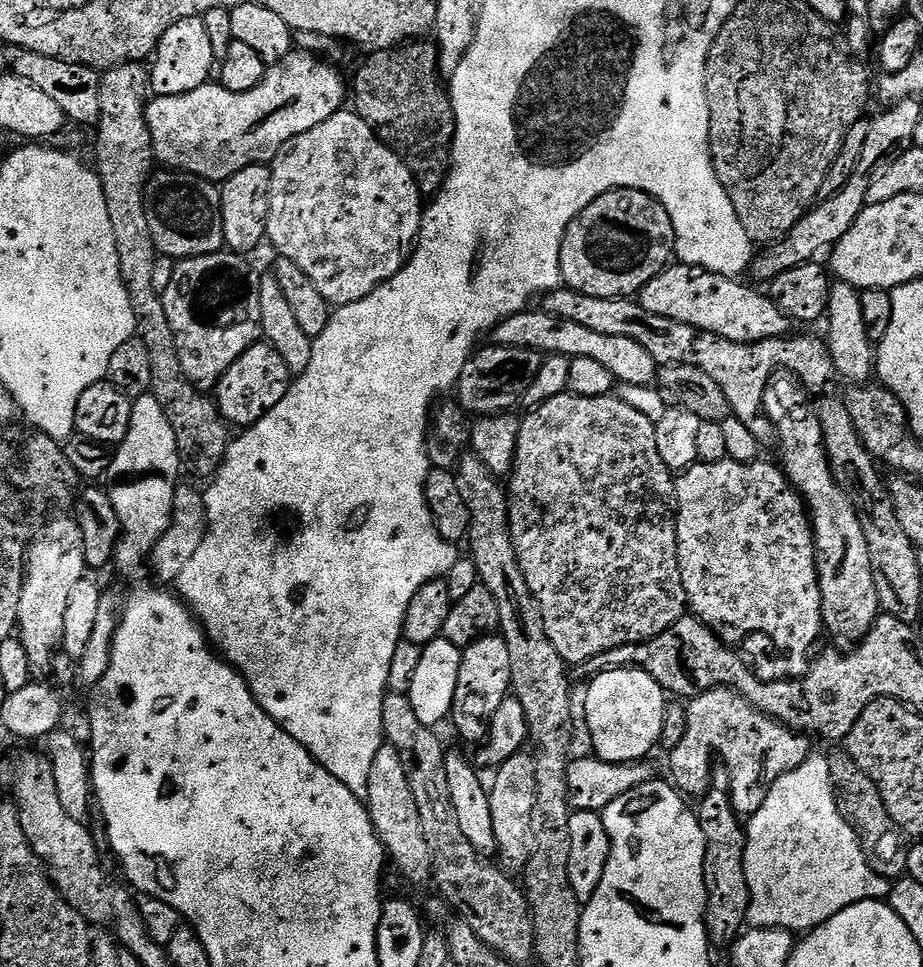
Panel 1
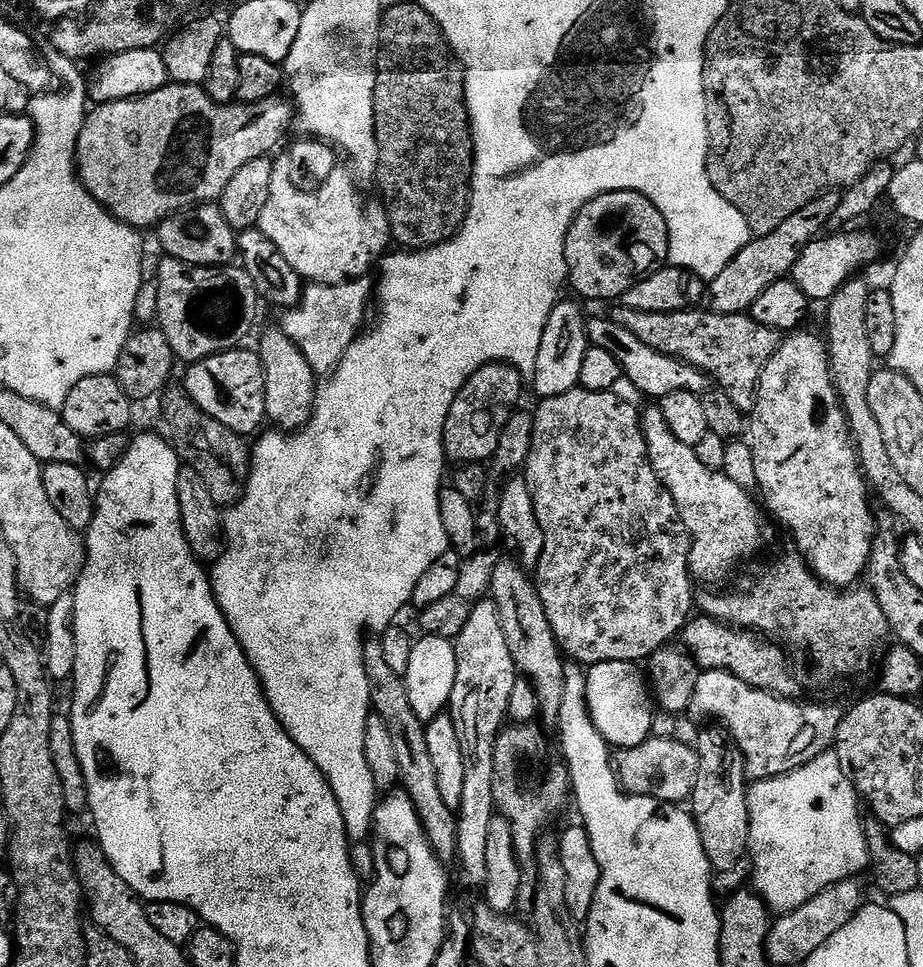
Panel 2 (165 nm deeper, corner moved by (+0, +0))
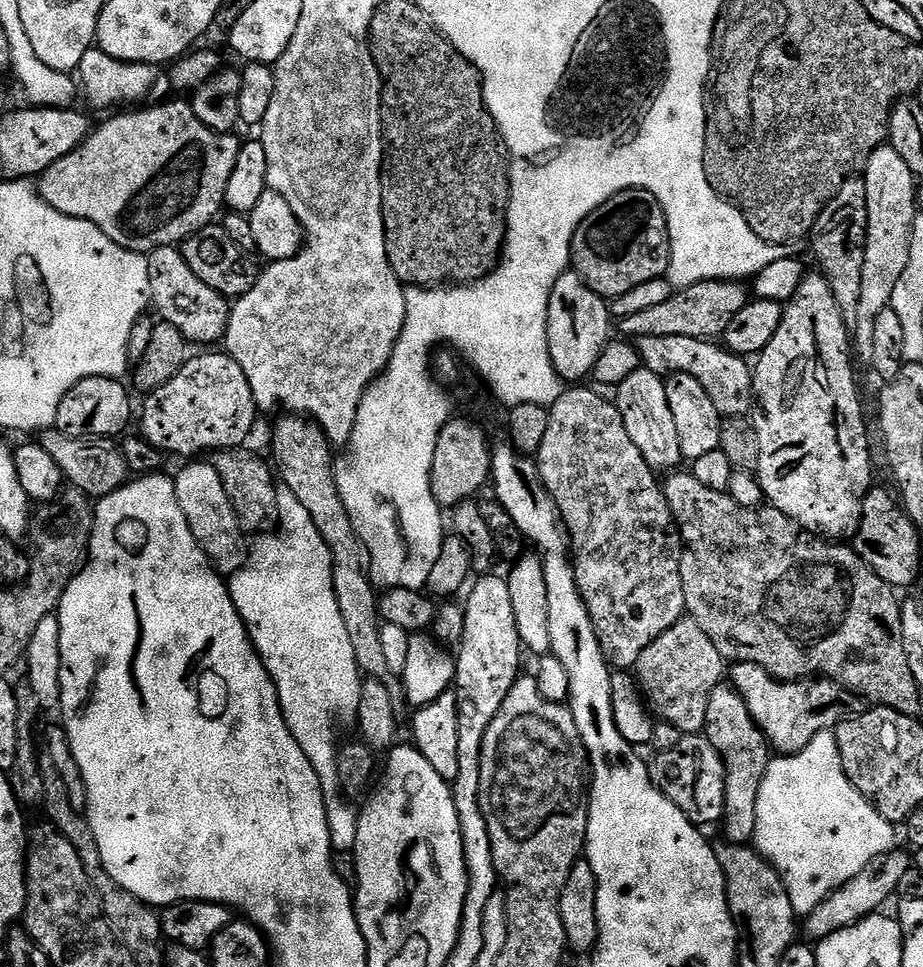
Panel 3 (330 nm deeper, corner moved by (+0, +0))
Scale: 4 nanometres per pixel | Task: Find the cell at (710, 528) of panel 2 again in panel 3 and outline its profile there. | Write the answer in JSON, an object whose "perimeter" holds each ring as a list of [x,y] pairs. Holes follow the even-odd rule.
{"perimeter":[[[641,367],[626,378],[626,382],[618,385],[614,397],[617,410],[622,414],[622,422],[626,422],[626,434],[630,434],[634,446],[642,450],[642,458],[653,470],[668,468],[672,470],[681,463],[678,446],[678,429],[674,426],[674,414],[670,414],[670,402],[666,398],[665,377],[654,374],[649,368]]]}

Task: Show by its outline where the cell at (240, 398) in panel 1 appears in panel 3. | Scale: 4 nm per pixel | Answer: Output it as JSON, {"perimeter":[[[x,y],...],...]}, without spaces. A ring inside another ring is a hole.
{"perimeter":[[[216,350],[205,351],[205,356],[193,355],[164,388],[147,393],[144,413],[138,416],[139,431],[169,457],[196,458],[199,452],[211,454],[239,448],[256,424],[258,409],[242,366],[223,351],[212,351]]]}

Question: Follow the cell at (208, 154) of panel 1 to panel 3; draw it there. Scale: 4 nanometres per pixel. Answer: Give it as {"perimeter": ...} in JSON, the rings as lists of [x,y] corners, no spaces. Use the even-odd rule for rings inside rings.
{"perimeter":[[[176,99],[180,100],[168,100],[165,104],[154,105],[153,108],[142,108],[146,106],[140,106],[136,108],[138,109],[137,112],[124,112],[121,116],[112,116],[109,120],[102,121],[97,128],[95,125],[78,148],[75,148],[70,154],[66,154],[66,158],[58,158],[58,162],[54,162],[54,166],[47,168],[43,176],[39,177],[38,191],[40,197],[51,208],[66,214],[70,218],[90,221],[94,226],[98,226],[98,230],[102,230],[102,234],[106,234],[106,238],[118,242],[118,246],[129,248],[132,252],[147,254],[153,252],[156,248],[180,246],[198,230],[209,227],[215,221],[212,219],[216,215],[218,215],[217,217],[221,215],[220,208],[223,209],[225,207],[226,182],[230,182],[230,174],[234,170],[234,162],[238,162],[242,140],[241,137],[236,137],[238,136],[236,134],[215,132],[209,126],[204,126],[198,120],[198,116],[187,99]]]}

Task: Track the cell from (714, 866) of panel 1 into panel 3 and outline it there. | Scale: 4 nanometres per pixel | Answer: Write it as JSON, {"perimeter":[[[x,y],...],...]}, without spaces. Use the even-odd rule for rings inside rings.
{"perimeter":[[[721,682],[714,690],[714,694],[710,694],[710,706],[706,706],[703,735],[708,737],[708,741],[724,763],[726,806],[722,821],[723,839],[729,844],[748,844],[758,822],[758,790],[768,769],[770,745],[762,730],[754,722],[746,702],[731,683]]]}

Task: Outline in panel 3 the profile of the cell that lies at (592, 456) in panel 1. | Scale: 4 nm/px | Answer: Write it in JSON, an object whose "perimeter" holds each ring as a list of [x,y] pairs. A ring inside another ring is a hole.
{"perimeter":[[[572,386],[569,390],[561,391],[558,402],[554,402],[548,408],[549,425],[546,429],[546,436],[542,439],[541,448],[538,453],[538,467],[540,477],[548,492],[554,498],[558,506],[560,516],[564,519],[564,525],[568,528],[568,539],[570,541],[570,555],[572,557],[572,569],[574,578],[578,582],[578,590],[586,602],[586,610],[590,614],[590,622],[594,622],[594,630],[598,634],[598,642],[602,646],[602,654],[608,659],[609,665],[616,670],[635,669],[638,658],[642,658],[642,650],[650,646],[670,626],[674,626],[685,615],[684,595],[682,594],[682,574],[680,573],[680,557],[682,555],[682,541],[680,533],[672,519],[672,511],[664,497],[664,489],[661,481],[656,481],[657,473],[642,458],[642,450],[634,446],[630,434],[626,434],[626,422],[622,422],[622,414],[617,410],[612,400],[604,400],[600,397],[599,391],[592,392],[588,386]]]}

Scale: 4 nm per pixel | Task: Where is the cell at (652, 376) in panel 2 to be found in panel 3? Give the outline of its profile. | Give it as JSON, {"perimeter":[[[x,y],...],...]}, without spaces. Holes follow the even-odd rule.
{"perimeter":[[[642,337],[635,341],[636,349],[640,355],[640,363],[643,367],[649,368],[654,374],[662,377],[676,376],[679,372],[690,374],[690,378],[698,378],[702,382],[702,390],[714,398],[714,406],[718,406],[721,417],[724,418],[744,418],[749,415],[748,411],[753,411],[754,397],[756,391],[752,385],[753,365],[743,356],[735,356],[727,348],[711,339],[699,340],[690,337]]]}

